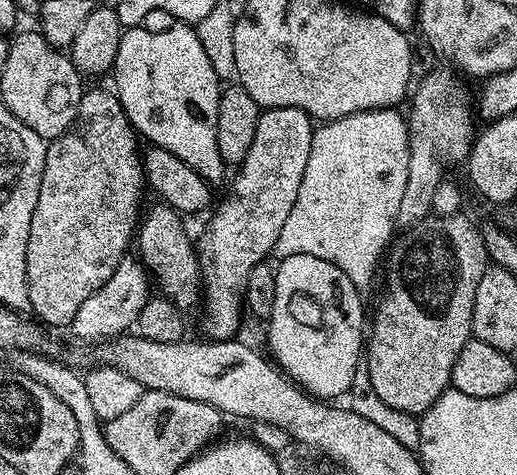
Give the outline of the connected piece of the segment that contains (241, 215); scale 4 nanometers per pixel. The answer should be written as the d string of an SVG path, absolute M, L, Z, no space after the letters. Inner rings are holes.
M263 109L258 118L258 130L254 130L250 154L246 154L238 166L240 173L232 184L232 197L222 201L220 209L218 204L211 213L208 229L201 234L200 240L198 236L202 308L204 304L200 328L209 341L231 340L242 327L240 308L242 312L246 278L254 266L265 263L273 255L290 206L294 206L298 198L302 174L306 174L313 131L312 117L302 110Z

